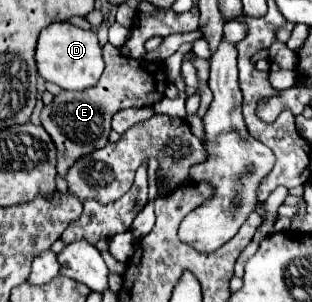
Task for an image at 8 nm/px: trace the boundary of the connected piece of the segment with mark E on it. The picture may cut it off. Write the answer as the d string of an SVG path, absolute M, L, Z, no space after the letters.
M105 44L103 46L105 58L105 72L97 86L81 92L61 92L53 98L51 104L43 106L41 124L53 138L59 158L57 158L57 172L61 178L67 176L69 168L85 154L91 154L107 144L107 136L111 132L111 116L123 108L141 108L151 106L163 98L167 76L165 64L157 60L135 60L129 56L119 54L119 48Z

